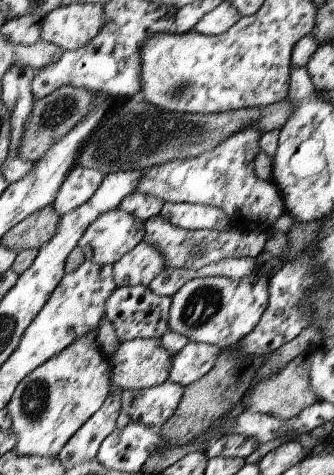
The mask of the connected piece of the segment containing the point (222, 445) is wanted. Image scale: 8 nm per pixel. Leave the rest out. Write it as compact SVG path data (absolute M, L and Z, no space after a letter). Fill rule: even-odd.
M226 434L211 441L206 448L205 454L210 458L242 458L246 459L257 449L256 440L244 434Z

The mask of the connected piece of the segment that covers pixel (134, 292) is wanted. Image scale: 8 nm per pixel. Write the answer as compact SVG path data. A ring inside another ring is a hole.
M146 286L117 287L106 302L106 319L114 325L120 343L136 338L152 340L162 338L169 332L168 314L172 300L170 297L157 296Z

